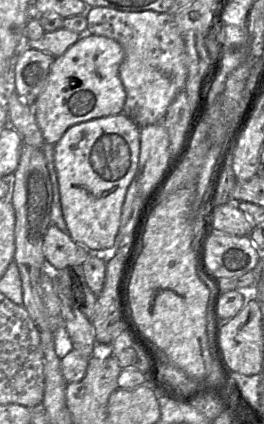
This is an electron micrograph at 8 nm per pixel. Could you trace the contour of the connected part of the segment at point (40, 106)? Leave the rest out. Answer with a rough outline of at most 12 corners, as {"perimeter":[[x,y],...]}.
{"perimeter":[[117,41],[55,57],[32,106],[45,142],[123,112]]}

